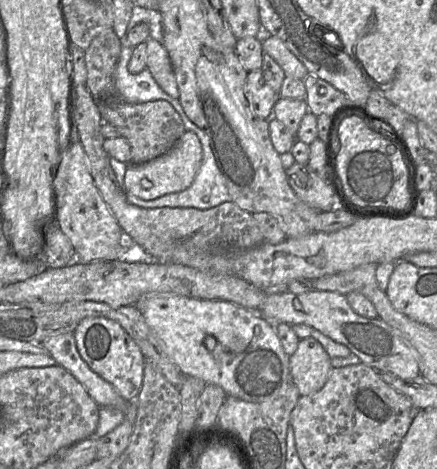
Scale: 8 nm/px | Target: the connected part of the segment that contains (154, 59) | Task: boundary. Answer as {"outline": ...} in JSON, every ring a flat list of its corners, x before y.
{"outline":[[148,38,146,41,146,65,162,90,179,99,179,90,169,54,163,43]]}

